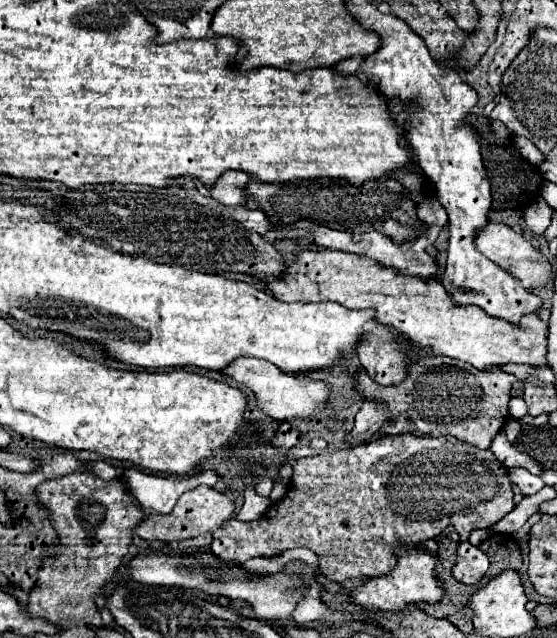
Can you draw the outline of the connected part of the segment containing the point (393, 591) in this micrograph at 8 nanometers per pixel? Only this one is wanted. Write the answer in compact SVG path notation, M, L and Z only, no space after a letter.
M400 550L398 552L398 566L386 574L386 576L378 576L378 578L370 578L368 582L364 582L358 590L354 590L350 596L354 602L372 608L372 610L404 610L408 604L416 604L416 602L428 602L428 604L436 604L442 600L444 596L444 588L440 584L440 578L436 576L436 566L440 562L440 558L432 552L424 552L420 554L418 550Z

